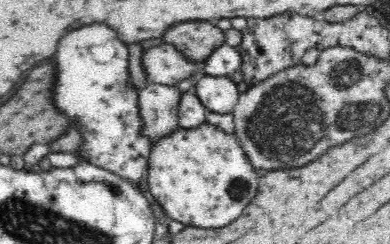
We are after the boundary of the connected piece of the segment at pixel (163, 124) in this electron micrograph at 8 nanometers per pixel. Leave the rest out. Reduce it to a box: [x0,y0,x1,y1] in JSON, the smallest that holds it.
[138,83,182,139]

